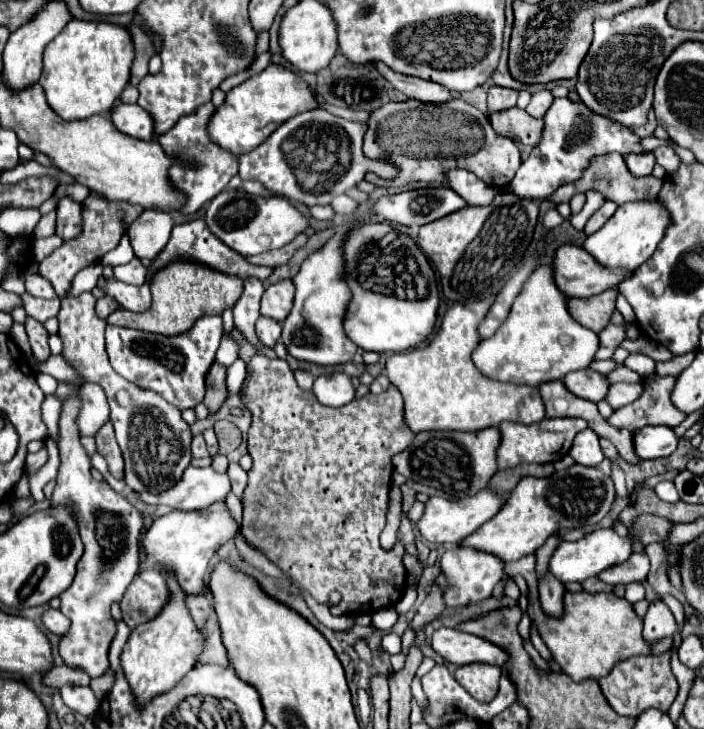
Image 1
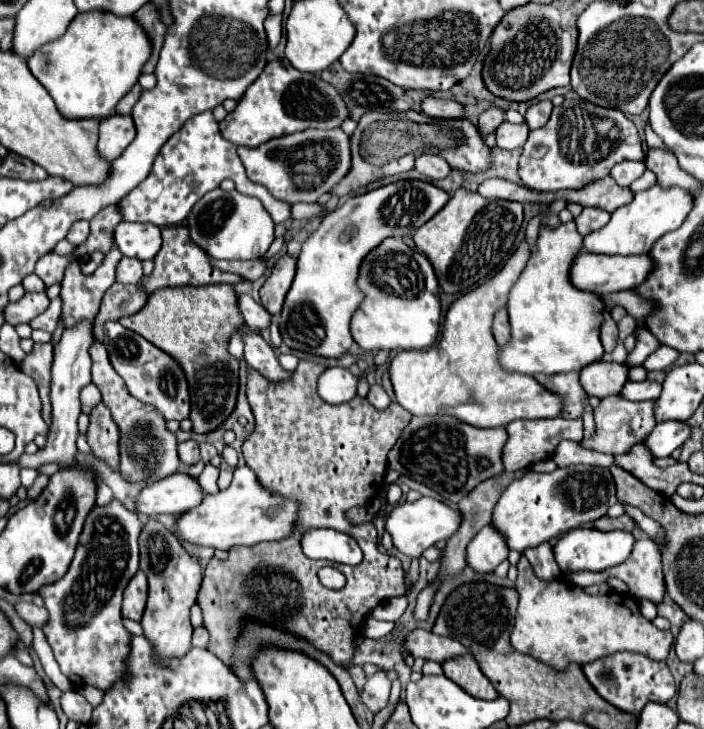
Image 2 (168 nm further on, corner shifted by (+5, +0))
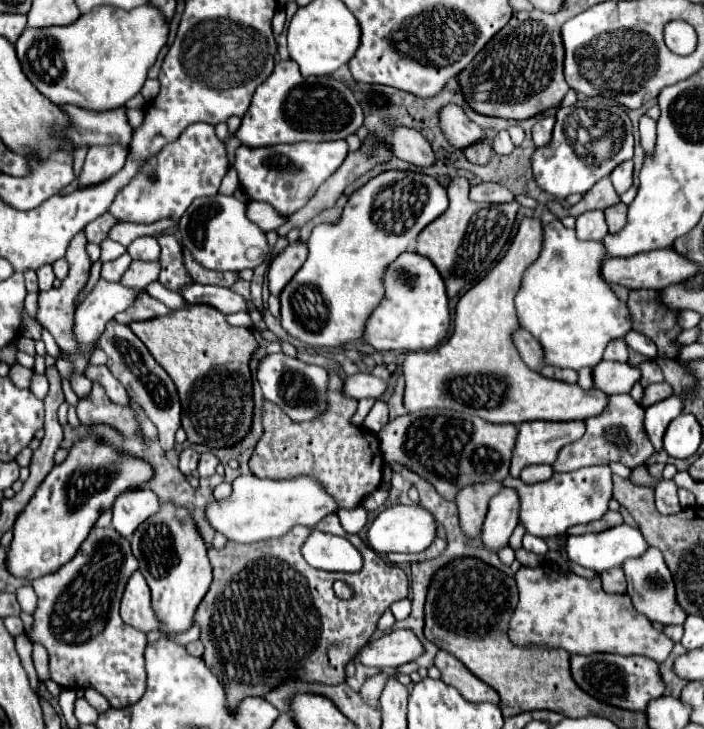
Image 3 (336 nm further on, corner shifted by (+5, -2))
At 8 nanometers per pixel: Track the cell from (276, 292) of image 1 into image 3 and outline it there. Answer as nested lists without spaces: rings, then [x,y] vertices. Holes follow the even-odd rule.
[[[291,243],[287,245],[271,263],[269,267],[269,291],[271,295],[279,297],[283,287],[291,281],[291,277],[301,269],[307,257],[305,243]]]

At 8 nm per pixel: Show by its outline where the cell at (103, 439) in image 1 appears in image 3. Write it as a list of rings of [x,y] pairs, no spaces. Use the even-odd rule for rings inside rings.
[[[93,383],[91,395],[87,399],[81,399],[77,405],[77,417],[81,425],[109,425],[115,431],[119,431],[123,437],[131,439],[137,431],[137,423],[133,419],[133,413],[125,407],[119,407],[111,403],[97,383]]]

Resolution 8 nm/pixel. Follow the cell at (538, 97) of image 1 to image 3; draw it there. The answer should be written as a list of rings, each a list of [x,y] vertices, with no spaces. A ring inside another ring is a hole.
[[[541,115],[539,117],[539,121],[533,127],[533,141],[535,141],[537,147],[539,145],[547,145],[547,141],[551,139],[553,123],[555,123],[555,117],[553,115]]]

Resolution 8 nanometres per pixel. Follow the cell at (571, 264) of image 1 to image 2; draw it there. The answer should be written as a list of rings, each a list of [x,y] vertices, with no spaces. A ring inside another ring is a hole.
[[[579,253],[571,269],[571,281],[575,287],[583,291],[593,291],[597,295],[609,295],[615,291],[635,289],[643,281],[647,281],[649,273],[655,269],[655,263],[649,255],[629,255],[629,257],[615,257],[615,255],[591,255]]]

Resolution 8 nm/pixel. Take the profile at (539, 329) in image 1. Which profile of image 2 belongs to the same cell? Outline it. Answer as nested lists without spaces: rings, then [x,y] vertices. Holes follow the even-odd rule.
[[[573,221],[563,223],[559,227],[547,227],[541,225],[539,237],[537,237],[537,249],[533,251],[531,259],[527,261],[521,277],[513,285],[509,293],[509,321],[511,321],[511,341],[507,347],[499,351],[499,361],[505,369],[509,371],[519,371],[525,375],[535,375],[535,373],[569,373],[569,371],[579,371],[589,363],[595,363],[603,357],[603,345],[599,339],[599,329],[603,323],[603,299],[597,293],[591,291],[581,291],[571,283],[569,271],[583,249],[583,237],[577,233],[577,227]]]

